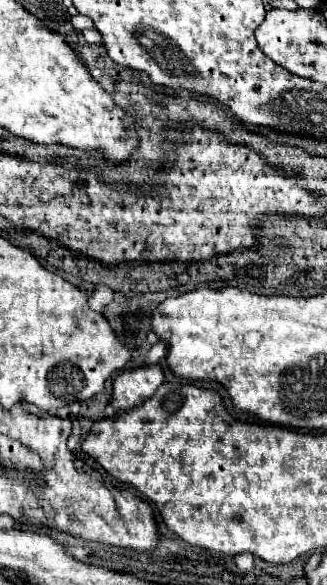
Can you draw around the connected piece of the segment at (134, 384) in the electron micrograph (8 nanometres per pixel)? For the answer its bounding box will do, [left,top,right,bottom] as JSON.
[112,363,164,411]

